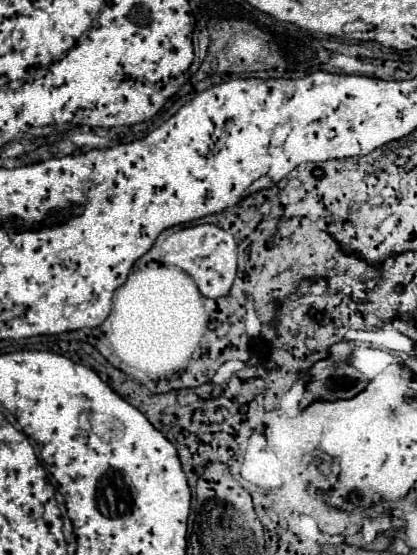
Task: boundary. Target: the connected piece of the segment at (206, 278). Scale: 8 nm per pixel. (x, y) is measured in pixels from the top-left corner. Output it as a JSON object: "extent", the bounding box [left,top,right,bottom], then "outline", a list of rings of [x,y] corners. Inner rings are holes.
{"extent":[162,225,237,299],"outline":[[[194,225],[172,233],[162,247],[162,255],[164,261],[184,269],[196,281],[196,285],[200,283],[200,293],[204,297],[216,299],[228,295],[237,276],[237,248],[236,239],[224,229],[216,225]]]}

